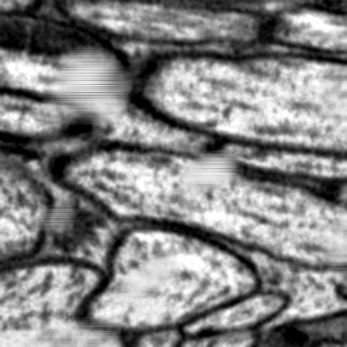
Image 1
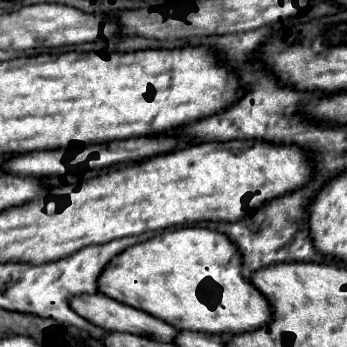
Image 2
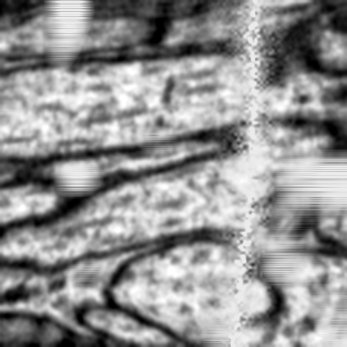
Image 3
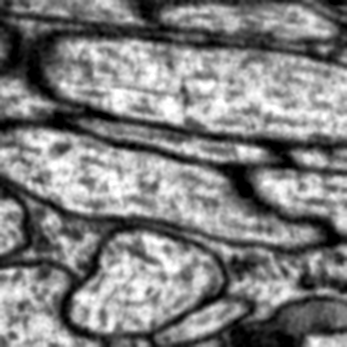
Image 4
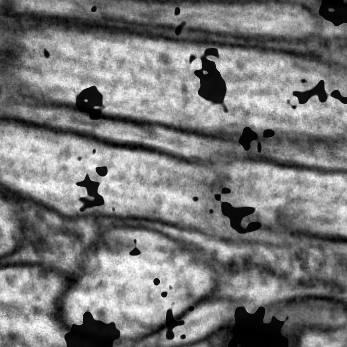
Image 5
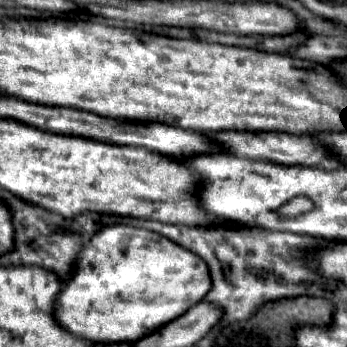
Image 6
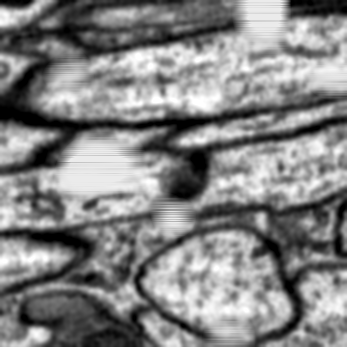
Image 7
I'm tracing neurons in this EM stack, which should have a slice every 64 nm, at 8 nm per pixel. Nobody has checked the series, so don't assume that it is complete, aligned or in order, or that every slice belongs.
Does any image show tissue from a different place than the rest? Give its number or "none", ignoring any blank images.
none

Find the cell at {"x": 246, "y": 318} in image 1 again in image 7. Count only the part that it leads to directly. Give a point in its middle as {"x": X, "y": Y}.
{"x": 171, "y": 337}

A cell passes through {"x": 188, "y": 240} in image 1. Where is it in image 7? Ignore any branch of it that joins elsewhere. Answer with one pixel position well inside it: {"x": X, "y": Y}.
{"x": 227, "y": 285}

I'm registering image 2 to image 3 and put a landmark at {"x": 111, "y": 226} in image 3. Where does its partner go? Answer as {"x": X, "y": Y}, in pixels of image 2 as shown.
{"x": 112, "y": 215}

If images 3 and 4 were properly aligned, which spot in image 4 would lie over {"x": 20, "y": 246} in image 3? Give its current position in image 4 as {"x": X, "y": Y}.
{"x": 325, "y": 235}

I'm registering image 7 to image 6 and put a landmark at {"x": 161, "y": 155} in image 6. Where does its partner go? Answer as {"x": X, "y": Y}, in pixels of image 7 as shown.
{"x": 185, "y": 155}

